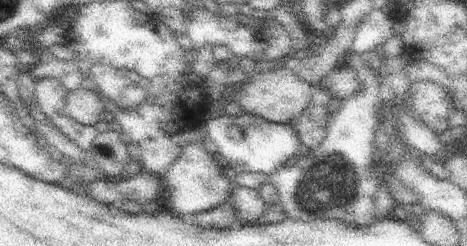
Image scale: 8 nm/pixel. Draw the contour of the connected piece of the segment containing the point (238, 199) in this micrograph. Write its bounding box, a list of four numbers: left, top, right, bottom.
[230,185,269,225]

